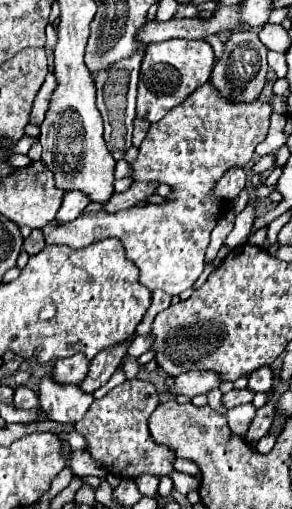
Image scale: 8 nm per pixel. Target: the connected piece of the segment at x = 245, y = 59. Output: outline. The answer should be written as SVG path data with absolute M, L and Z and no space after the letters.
M241 30L233 32L229 40L225 42L221 58L215 62L211 70L209 82L215 86L221 98L229 102L255 102L265 86L265 74L267 74L267 48L259 40L255 32Z

